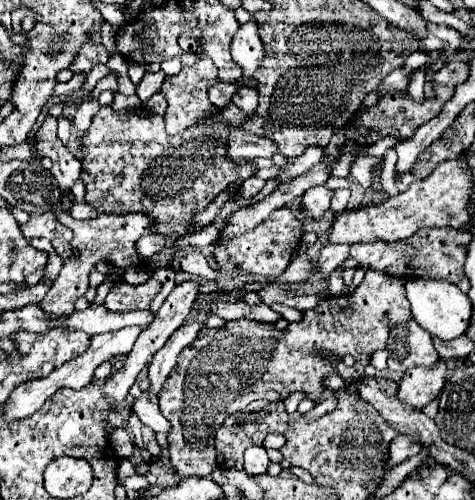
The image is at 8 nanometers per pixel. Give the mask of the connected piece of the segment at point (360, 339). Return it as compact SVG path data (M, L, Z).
M368 269L364 281L352 295L328 297L320 301L316 309L304 311L304 319L298 323L290 323L286 331L278 331L274 325L262 325L258 321L248 321L248 319L228 321L220 329L202 329L200 337L196 337L196 341L184 347L184 351L180 353L178 363L170 371L158 397L160 411L170 421L172 427L168 433L172 467L180 477L190 477L190 475L208 477L210 469L216 467L214 435L228 415L246 409L256 399L280 401L294 391L302 391L312 401L318 401L324 391L322 379L332 373L332 365L328 365L328 361L320 361L320 357L316 357L316 349L328 349L338 357L350 353L356 359L356 363L366 367L370 365L370 355L376 349L386 347L390 325L408 319L410 319L410 303L406 299L404 283L396 277L388 277L386 273L376 273Z

